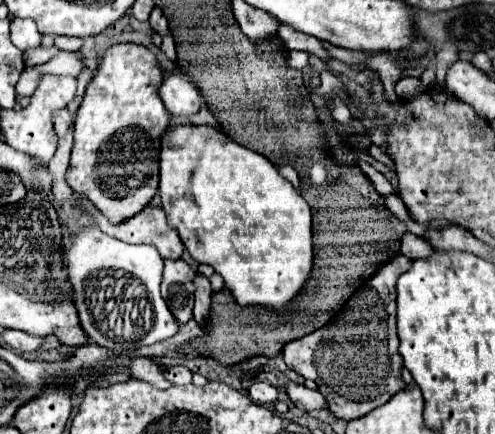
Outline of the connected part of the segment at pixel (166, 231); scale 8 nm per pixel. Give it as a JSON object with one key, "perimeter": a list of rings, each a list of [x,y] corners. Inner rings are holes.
{"perimeter":[[[78,198],[76,204],[84,208],[96,220],[98,228],[108,236],[114,236],[128,244],[150,244],[160,252],[162,258],[170,258],[170,260],[178,260],[184,252],[184,244],[180,242],[178,230],[168,226],[162,208],[146,206],[140,214],[130,218],[128,222],[114,226],[86,198]]]}

